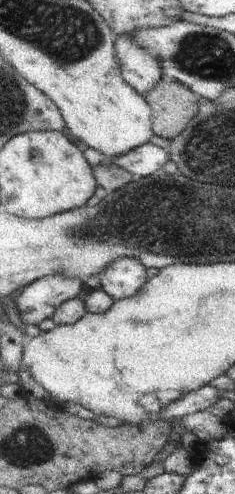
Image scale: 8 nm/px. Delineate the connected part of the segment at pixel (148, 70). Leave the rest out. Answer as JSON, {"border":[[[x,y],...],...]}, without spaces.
{"border":[[[131,36],[116,37],[115,51],[123,79],[127,80],[143,97],[163,79],[160,59],[152,51],[144,50]]]}

